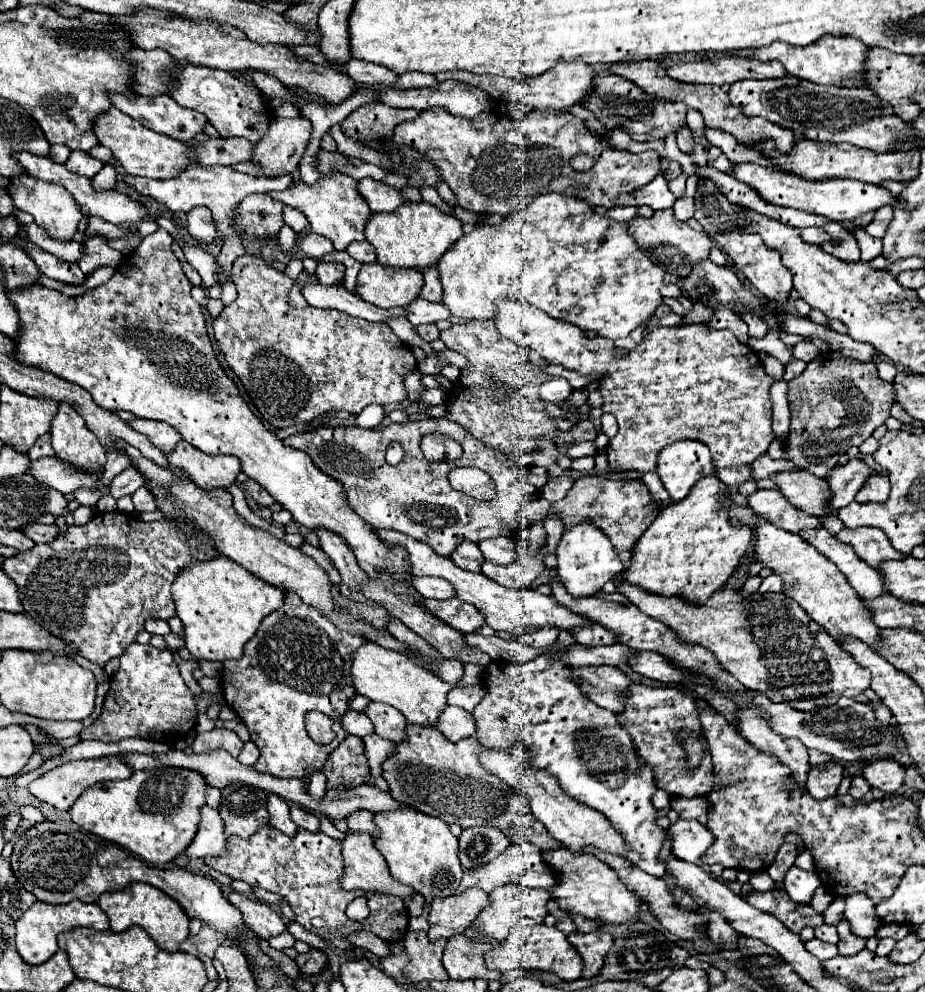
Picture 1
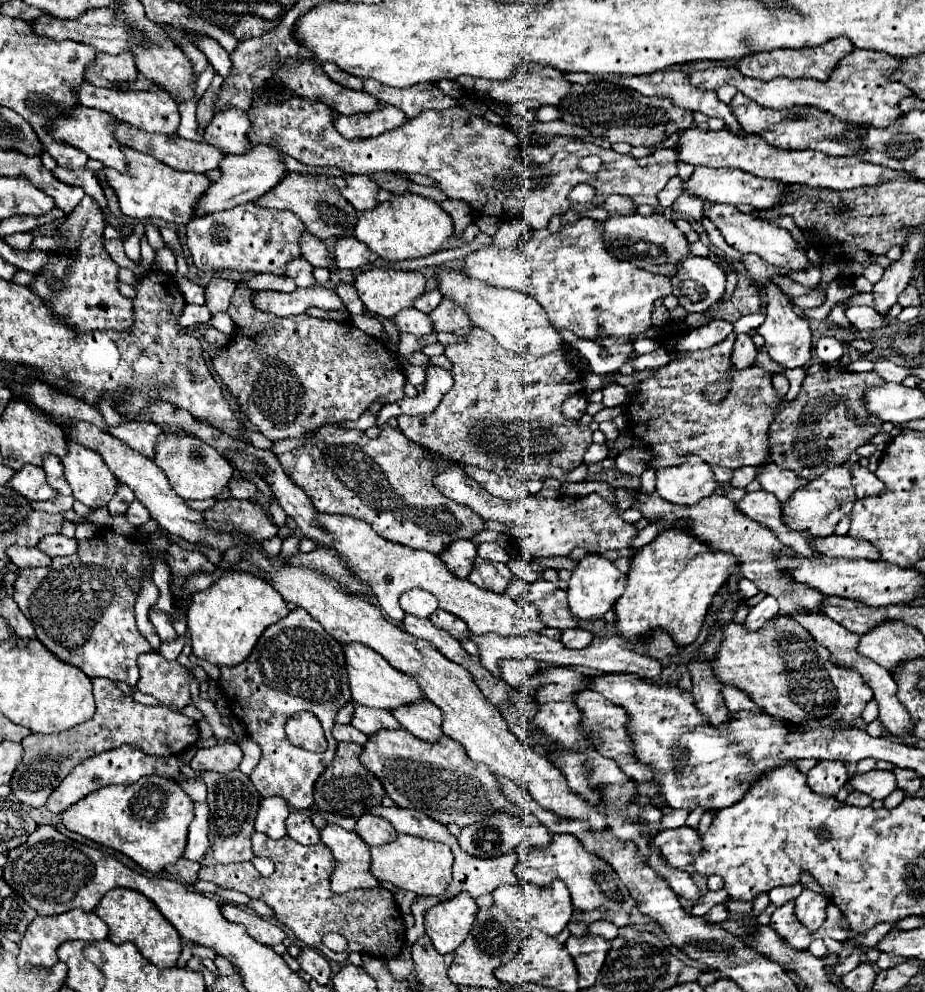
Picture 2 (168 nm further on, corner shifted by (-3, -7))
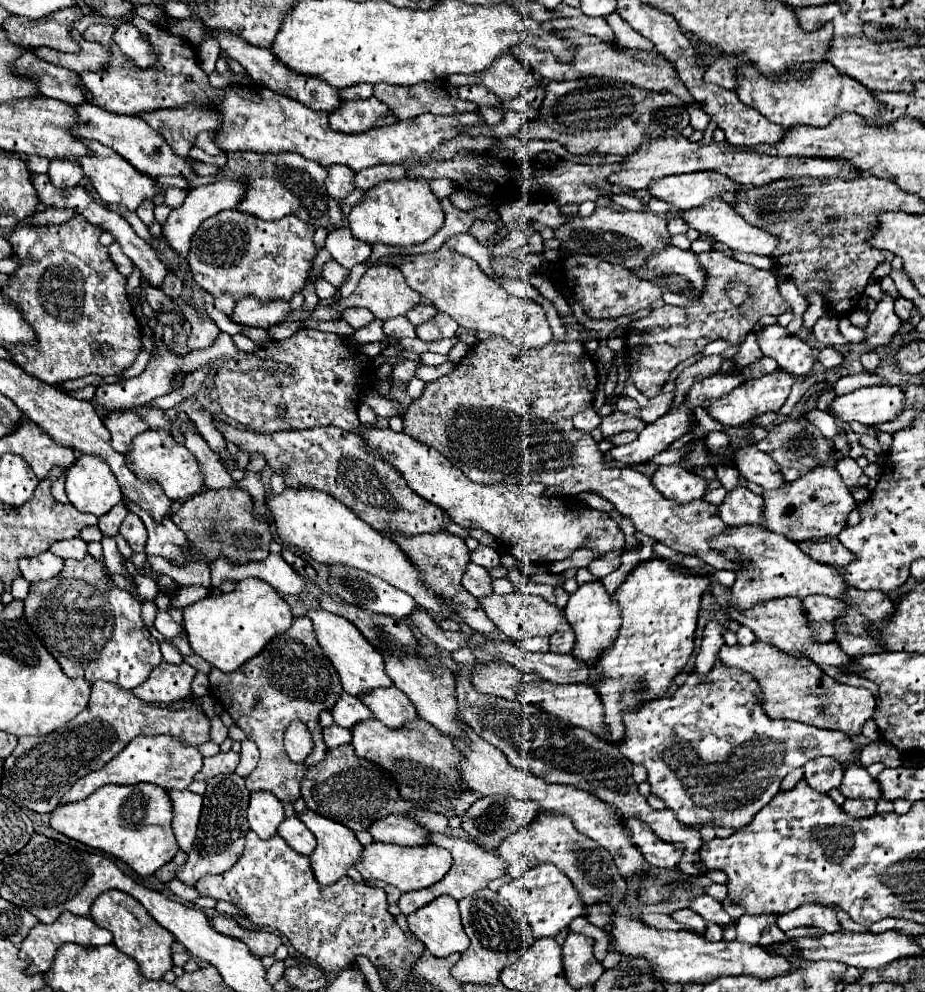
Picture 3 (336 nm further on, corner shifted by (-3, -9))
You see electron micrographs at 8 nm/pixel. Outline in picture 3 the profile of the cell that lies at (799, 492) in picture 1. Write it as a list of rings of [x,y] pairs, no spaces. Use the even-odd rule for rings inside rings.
[[[756,446],[738,450],[732,460],[740,470],[740,476],[744,476],[748,482],[756,482],[764,490],[780,490],[782,486],[786,486],[778,464],[766,452],[760,452]]]

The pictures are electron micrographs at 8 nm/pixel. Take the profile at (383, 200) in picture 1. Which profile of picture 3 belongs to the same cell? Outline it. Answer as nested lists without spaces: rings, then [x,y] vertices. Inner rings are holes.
[[[330,166],[328,170],[328,178],[326,178],[326,188],[328,194],[334,200],[344,200],[354,192],[354,174],[352,168],[346,166]]]

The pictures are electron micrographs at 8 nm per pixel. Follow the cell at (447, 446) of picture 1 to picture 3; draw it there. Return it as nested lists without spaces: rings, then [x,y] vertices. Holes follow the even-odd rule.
[[[564,318],[562,324],[568,332],[566,340],[552,340],[538,350],[520,350],[500,336],[476,342],[450,374],[426,384],[424,394],[408,406],[406,414],[402,416],[404,432],[442,452],[476,484],[490,486],[540,482],[544,486],[560,486],[568,496],[576,496],[584,490],[596,492],[602,498],[610,500],[620,514],[632,518],[638,532],[652,536],[654,540],[670,546],[676,552],[698,556],[702,562],[718,570],[734,570],[736,574],[740,574],[742,566],[738,562],[728,560],[722,552],[716,552],[710,546],[710,538],[728,530],[728,526],[720,520],[718,506],[706,500],[692,500],[688,504],[664,500],[664,496],[660,496],[660,492],[656,492],[656,488],[652,486],[650,478],[640,474],[638,470],[606,466],[604,454],[598,450],[594,438],[574,428],[572,416],[590,408],[596,398],[598,374],[590,354],[580,342],[576,318]]]

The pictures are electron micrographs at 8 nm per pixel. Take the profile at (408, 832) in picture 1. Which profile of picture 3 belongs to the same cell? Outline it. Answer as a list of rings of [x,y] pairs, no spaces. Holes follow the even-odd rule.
[[[372,842],[370,846],[364,848],[362,860],[356,864],[356,870],[366,878],[366,880],[382,880],[386,884],[392,884],[400,888],[402,892],[414,892],[422,890],[428,886],[434,886],[440,882],[452,866],[452,856],[448,850],[434,846],[434,844],[424,844],[424,846],[396,846],[396,844],[380,844]]]

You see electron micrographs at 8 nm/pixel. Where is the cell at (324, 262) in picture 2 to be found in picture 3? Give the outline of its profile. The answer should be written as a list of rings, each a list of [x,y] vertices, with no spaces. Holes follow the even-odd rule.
[[[328,260],[322,266],[322,278],[326,278],[336,288],[340,288],[344,284],[344,280],[348,278],[348,270],[346,268],[340,268],[340,264],[336,264],[336,260]]]

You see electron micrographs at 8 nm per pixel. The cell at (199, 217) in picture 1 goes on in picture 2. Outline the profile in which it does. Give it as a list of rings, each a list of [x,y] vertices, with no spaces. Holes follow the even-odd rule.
[[[250,202],[188,222],[186,246],[190,248],[194,266],[202,272],[224,274],[224,270],[232,270],[286,276],[286,264],[302,256],[300,238],[304,232],[306,226],[292,212],[262,210]]]

